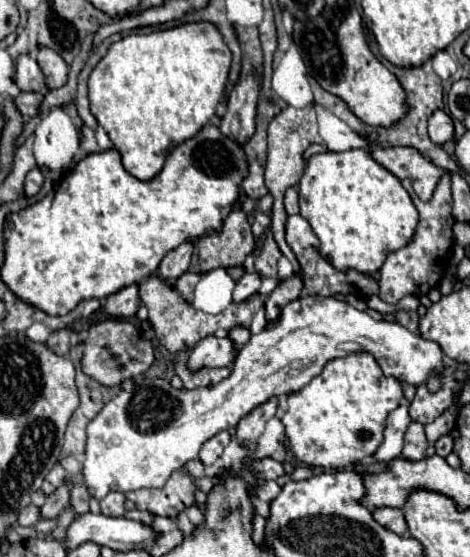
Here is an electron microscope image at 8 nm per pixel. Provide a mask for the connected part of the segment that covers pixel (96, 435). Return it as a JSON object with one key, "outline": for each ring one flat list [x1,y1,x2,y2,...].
{"outline":[[302,295,302,299,296,299,288,303,282,309,282,319,274,323,274,327,264,327,262,333,252,335,246,347,238,353,232,375,224,381,220,381,214,387,204,389,174,389,164,379,146,379,132,393,120,391,106,407,92,419,88,425,88,441,86,441,86,459,84,459,84,485,94,499,104,499,110,491,136,491,142,487,162,487,166,479,176,471,178,467,184,467,190,459,198,457,200,447,214,437,218,431,226,431,230,425,238,425,238,419,242,415,248,415,258,403,264,403,270,399,270,395,284,395,284,393,296,393,302,387,306,387,330,359,344,357,350,353,368,351,378,359,378,365,382,367,386,377,396,377,398,381,404,381,408,385,426,385,428,391,440,389,440,375,444,371,444,353,438,343,426,341,416,333,410,333,406,327,390,321,380,321,370,317,364,311,358,311,356,307,348,305,346,301,338,301,336,297,320,297,320,295]]}

